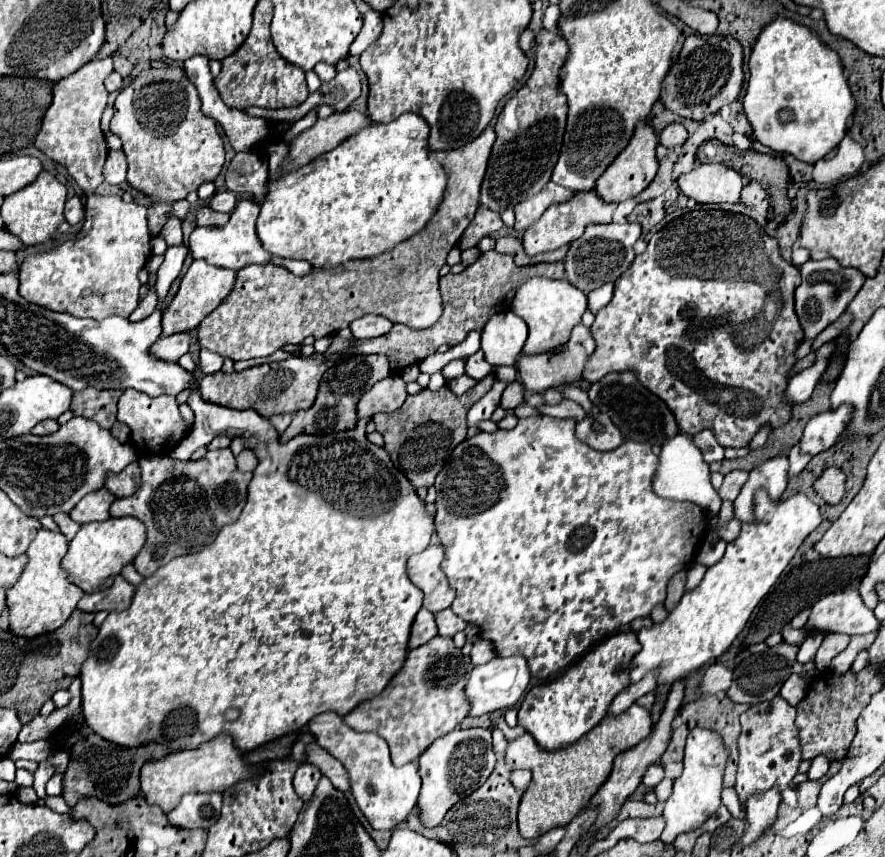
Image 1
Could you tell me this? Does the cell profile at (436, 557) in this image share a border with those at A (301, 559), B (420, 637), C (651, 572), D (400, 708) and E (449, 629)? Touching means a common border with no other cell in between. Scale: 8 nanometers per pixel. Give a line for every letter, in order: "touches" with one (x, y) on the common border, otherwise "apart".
A: touches (410, 579)
B: touches (428, 609)
C: touches (446, 575)
D: apart
E: touches (441, 610)

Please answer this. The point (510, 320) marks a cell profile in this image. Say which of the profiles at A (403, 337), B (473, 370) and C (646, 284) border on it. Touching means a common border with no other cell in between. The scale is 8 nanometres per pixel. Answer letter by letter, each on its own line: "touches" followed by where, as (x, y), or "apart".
A: touches (492, 315)
B: touches (486, 359)
C: apart

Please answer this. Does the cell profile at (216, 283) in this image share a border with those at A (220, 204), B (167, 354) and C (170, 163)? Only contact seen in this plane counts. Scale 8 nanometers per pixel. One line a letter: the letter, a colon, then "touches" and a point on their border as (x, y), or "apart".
A: apart
B: touches (174, 333)
C: apart

